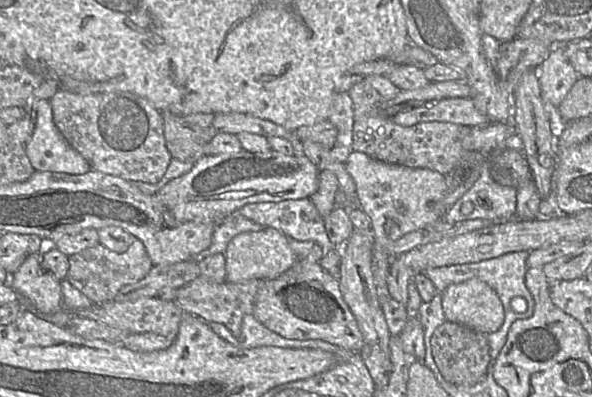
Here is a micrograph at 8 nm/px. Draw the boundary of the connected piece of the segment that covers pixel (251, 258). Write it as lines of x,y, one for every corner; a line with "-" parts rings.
267,227
236,235
228,243
224,257
227,281
233,283
276,278
291,269
297,261
287,237
280,231

